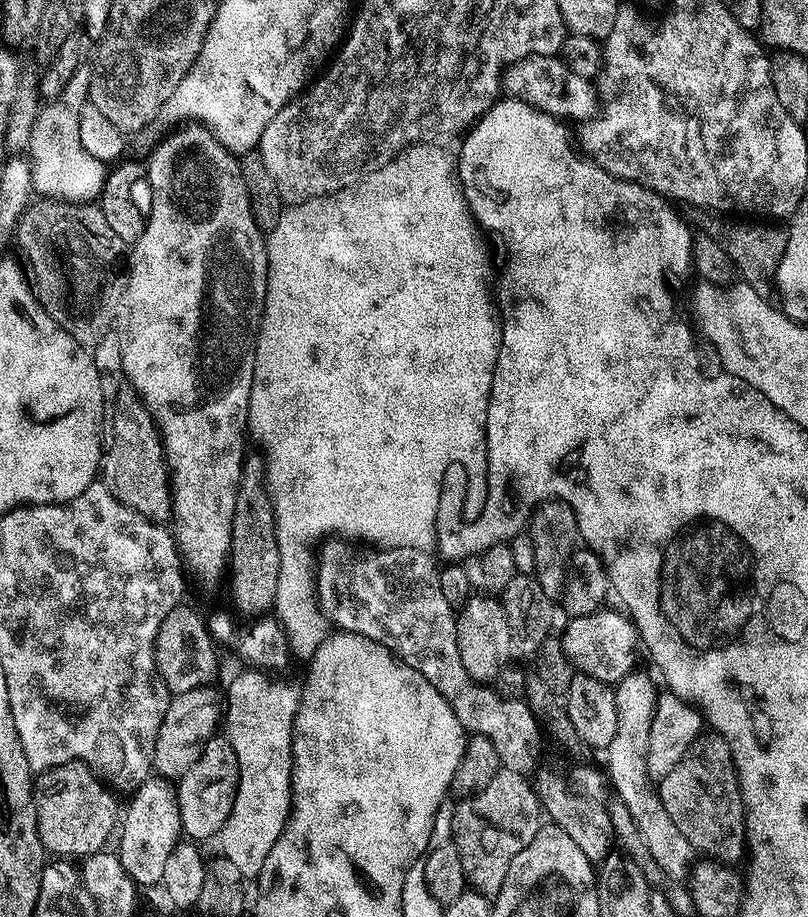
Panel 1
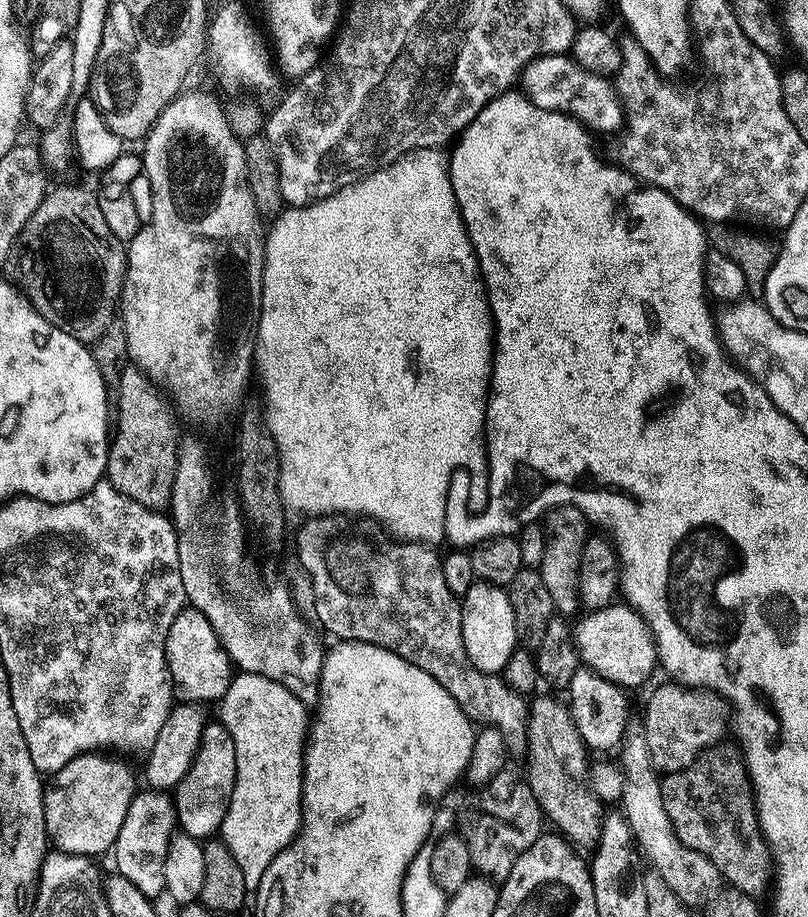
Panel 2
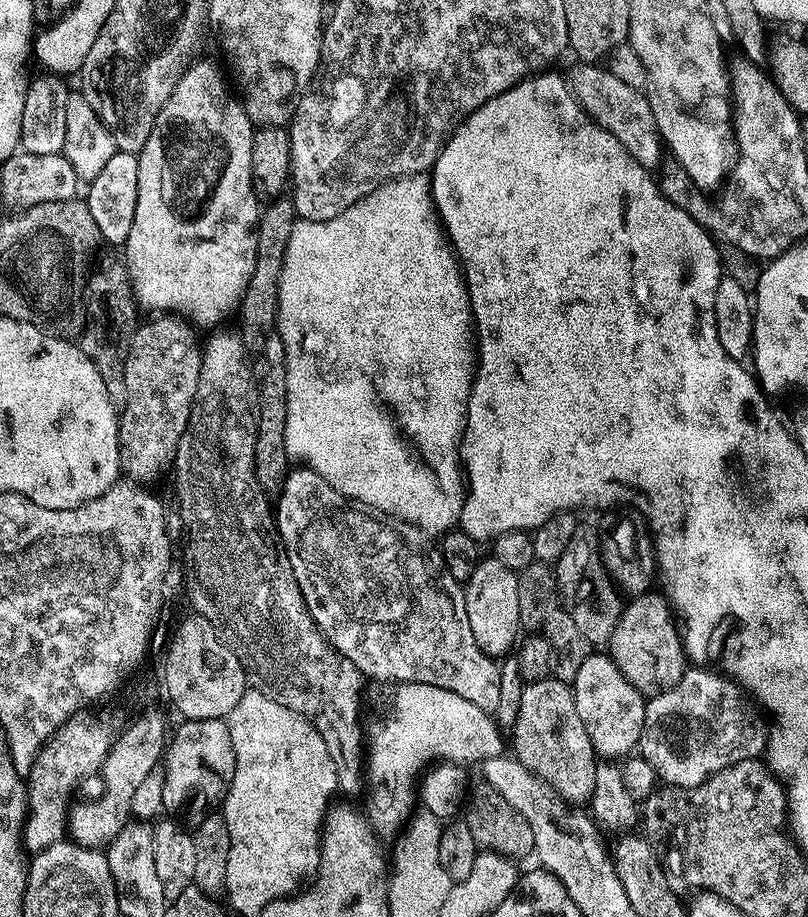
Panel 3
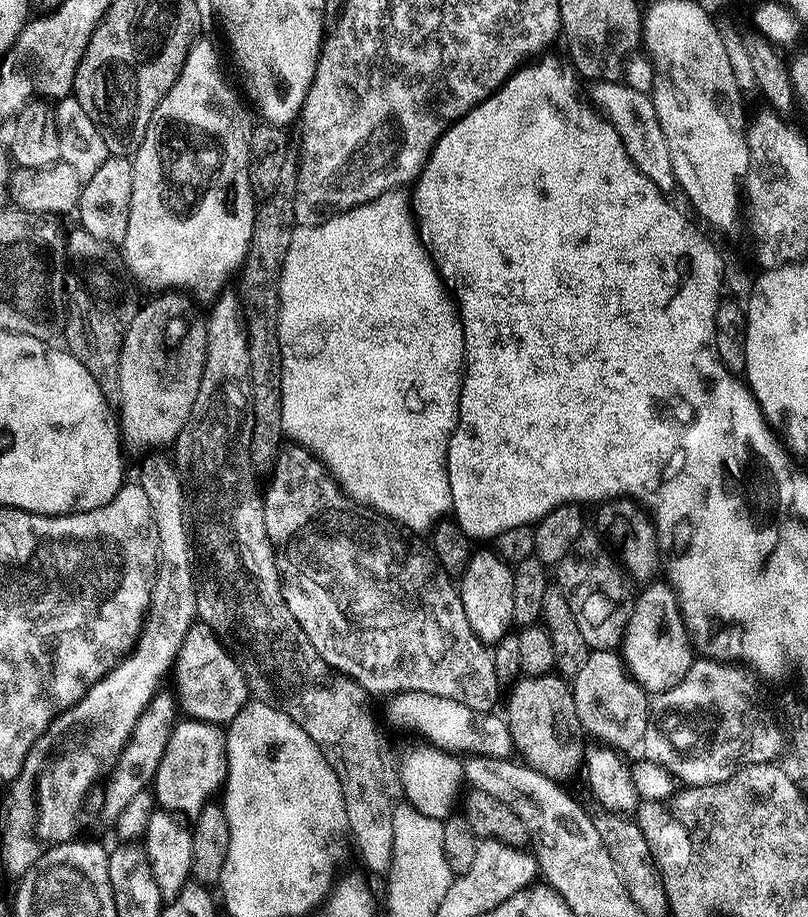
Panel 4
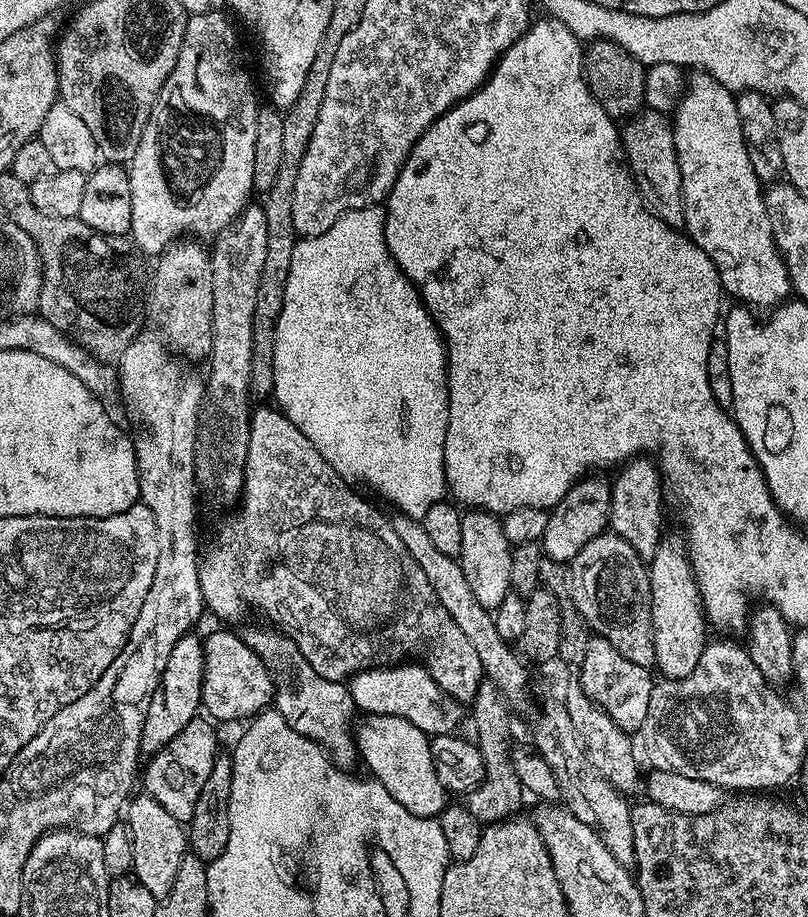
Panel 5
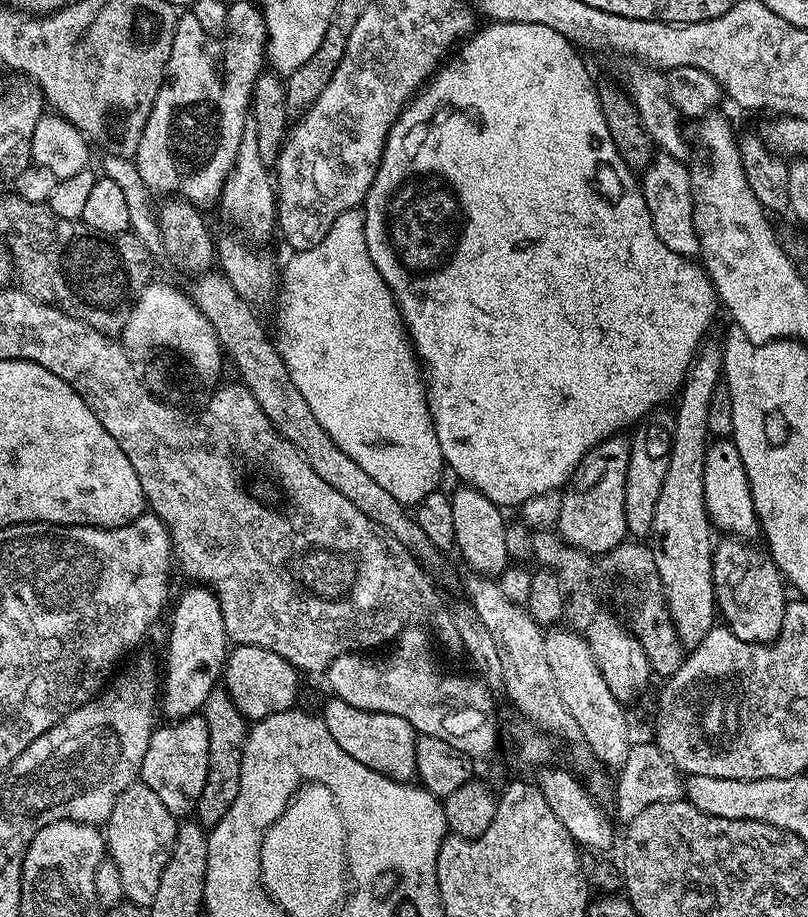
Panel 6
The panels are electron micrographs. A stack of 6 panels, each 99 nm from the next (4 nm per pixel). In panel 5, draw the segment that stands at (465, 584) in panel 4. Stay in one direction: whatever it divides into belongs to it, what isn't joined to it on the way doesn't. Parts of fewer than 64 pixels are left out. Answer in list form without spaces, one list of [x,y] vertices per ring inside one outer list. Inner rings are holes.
[[[468,510],[462,515],[462,550],[458,561],[474,595],[489,610],[499,608],[500,603],[512,591],[510,582],[510,558],[514,545],[506,538],[501,517],[483,510]]]

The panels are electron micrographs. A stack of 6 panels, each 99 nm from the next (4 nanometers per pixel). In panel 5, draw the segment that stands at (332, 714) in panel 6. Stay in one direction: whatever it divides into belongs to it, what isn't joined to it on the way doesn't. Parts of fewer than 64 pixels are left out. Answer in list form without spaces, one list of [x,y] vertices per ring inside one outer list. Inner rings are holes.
[[[397,716],[363,717],[364,725],[357,727],[354,732],[356,750],[359,759],[364,759],[364,764],[369,768],[371,775],[410,814],[415,816],[439,817],[449,803],[449,793],[444,791],[444,786],[436,773],[434,758],[432,757],[432,742],[428,733],[418,730],[414,722],[406,722],[406,718]]]

